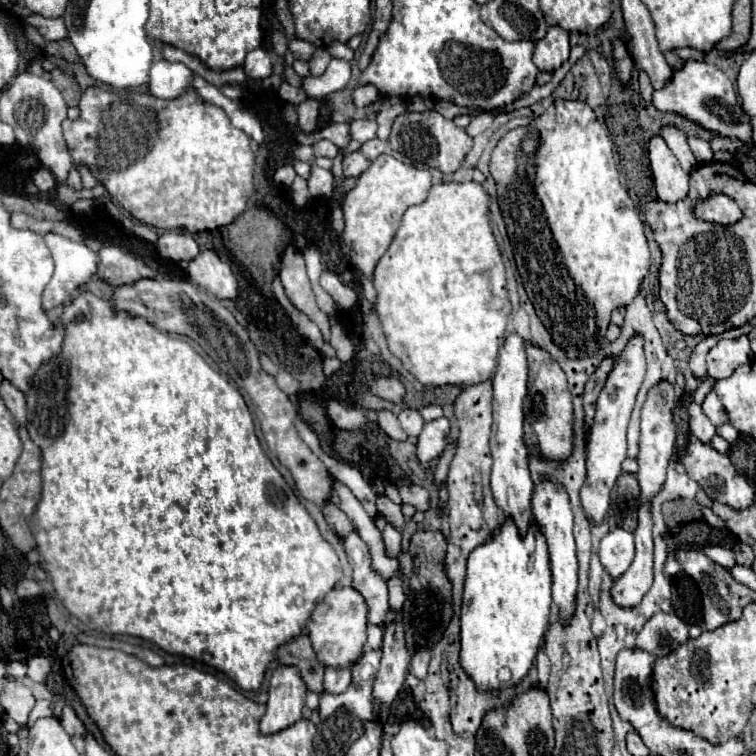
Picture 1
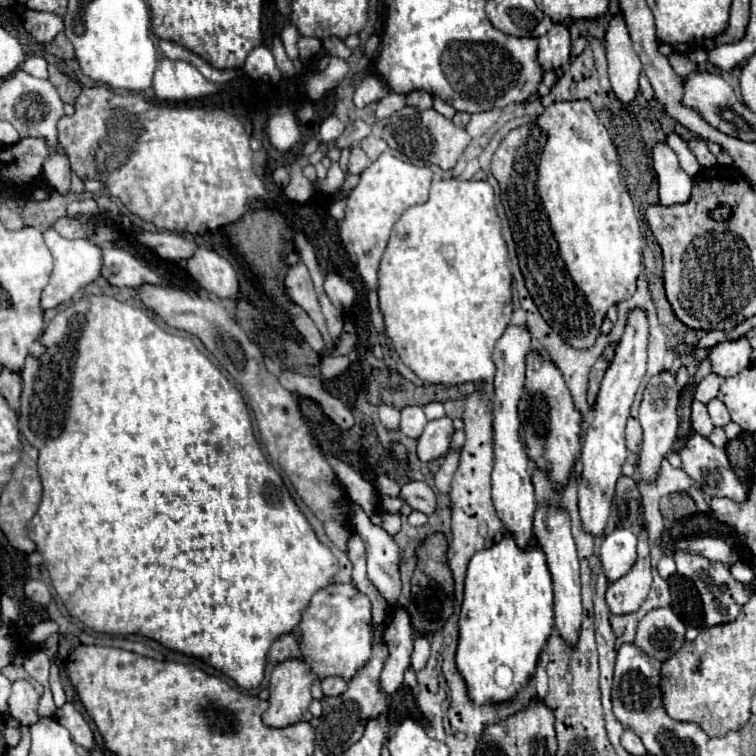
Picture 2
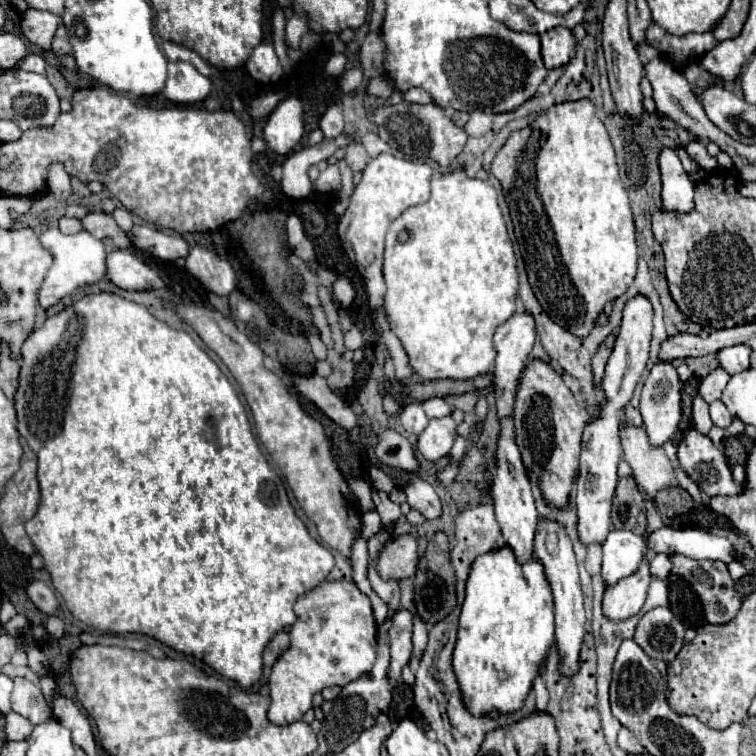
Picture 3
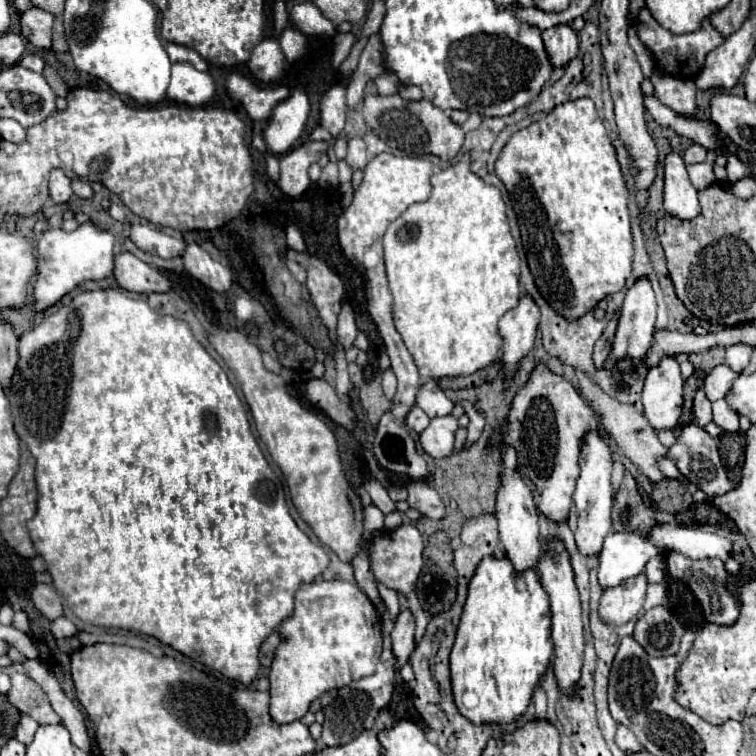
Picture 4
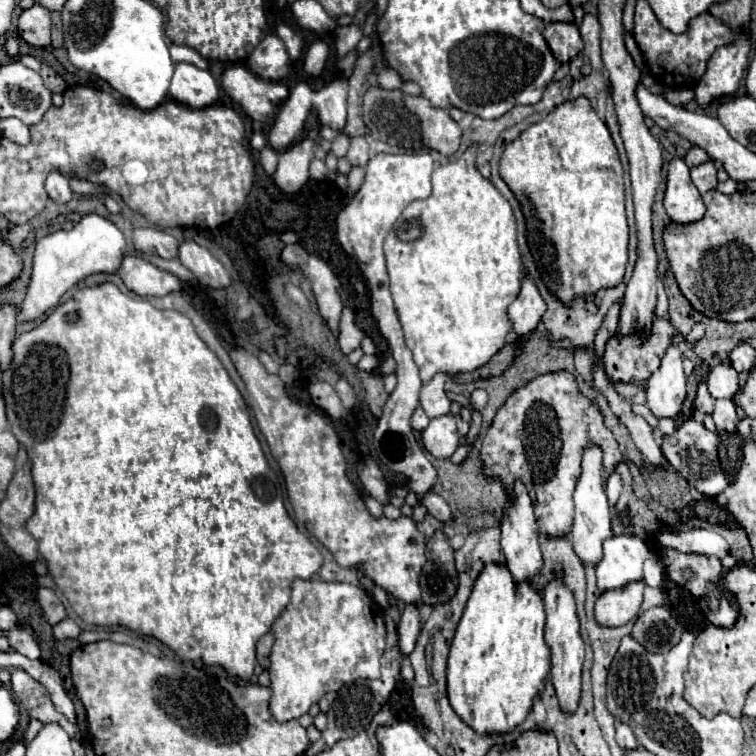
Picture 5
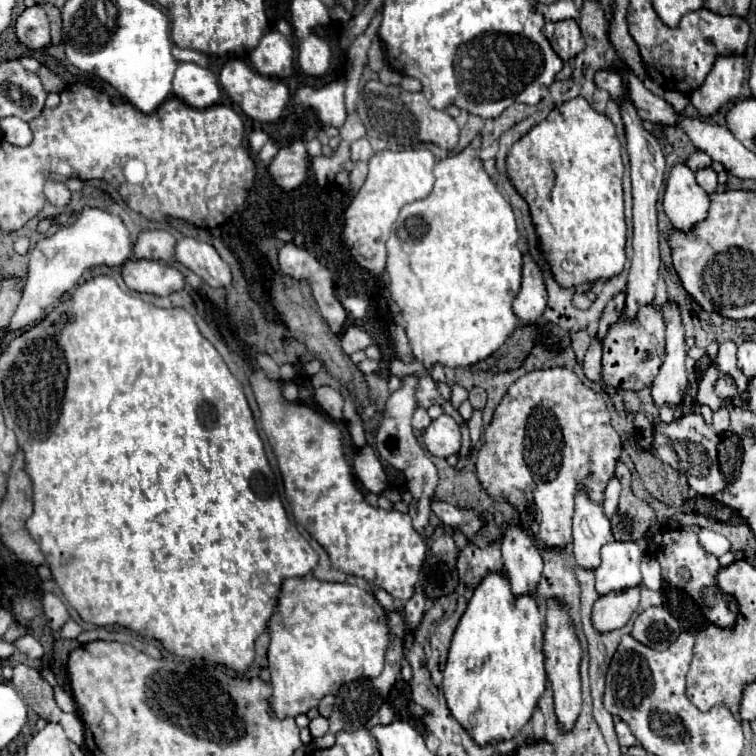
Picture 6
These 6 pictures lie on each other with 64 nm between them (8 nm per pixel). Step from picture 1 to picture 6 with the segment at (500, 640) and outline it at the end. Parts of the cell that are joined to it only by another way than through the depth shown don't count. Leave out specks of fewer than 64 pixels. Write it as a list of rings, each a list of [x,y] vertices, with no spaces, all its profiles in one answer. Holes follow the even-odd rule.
[[[488,574],[474,590],[452,638],[442,688],[450,714],[480,746],[512,740],[532,718],[546,688],[540,610],[532,596],[516,598],[504,574]]]

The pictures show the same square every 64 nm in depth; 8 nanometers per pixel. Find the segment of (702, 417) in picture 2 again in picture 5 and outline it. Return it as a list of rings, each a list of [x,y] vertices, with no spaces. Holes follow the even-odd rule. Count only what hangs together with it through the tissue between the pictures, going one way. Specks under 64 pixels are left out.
[[[702,380],[700,386],[698,386],[698,396],[696,396],[694,406],[698,406],[698,412],[702,412],[702,414],[711,414],[713,404],[714,398],[710,396],[710,392],[706,388],[706,380]]]

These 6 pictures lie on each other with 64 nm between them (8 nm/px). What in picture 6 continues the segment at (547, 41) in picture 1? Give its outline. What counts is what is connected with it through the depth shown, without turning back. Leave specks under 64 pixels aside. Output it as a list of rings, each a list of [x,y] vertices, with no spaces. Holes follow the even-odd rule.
[[[576,20],[546,22],[544,34],[546,34],[548,42],[552,44],[554,52],[566,62],[584,50],[584,38],[580,34]]]

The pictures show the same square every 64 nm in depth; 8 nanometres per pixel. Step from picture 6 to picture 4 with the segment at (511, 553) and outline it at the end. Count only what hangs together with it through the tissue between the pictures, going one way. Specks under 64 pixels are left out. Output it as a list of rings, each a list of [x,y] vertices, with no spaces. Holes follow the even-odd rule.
[[[506,448],[502,454],[502,486],[498,490],[496,500],[496,520],[500,526],[500,540],[506,548],[506,558],[512,562],[516,572],[524,572],[528,568],[536,568],[536,560],[540,560],[540,540],[538,540],[538,512],[532,500],[530,488],[524,484],[520,474],[516,472],[516,450]]]

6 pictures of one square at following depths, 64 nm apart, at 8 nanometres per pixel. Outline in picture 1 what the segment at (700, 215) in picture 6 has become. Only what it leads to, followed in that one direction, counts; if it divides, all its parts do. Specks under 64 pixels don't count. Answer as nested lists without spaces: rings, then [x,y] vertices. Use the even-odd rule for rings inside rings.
[[[660,136],[650,140],[650,168],[654,174],[658,200],[676,202],[688,194],[688,174]]]

